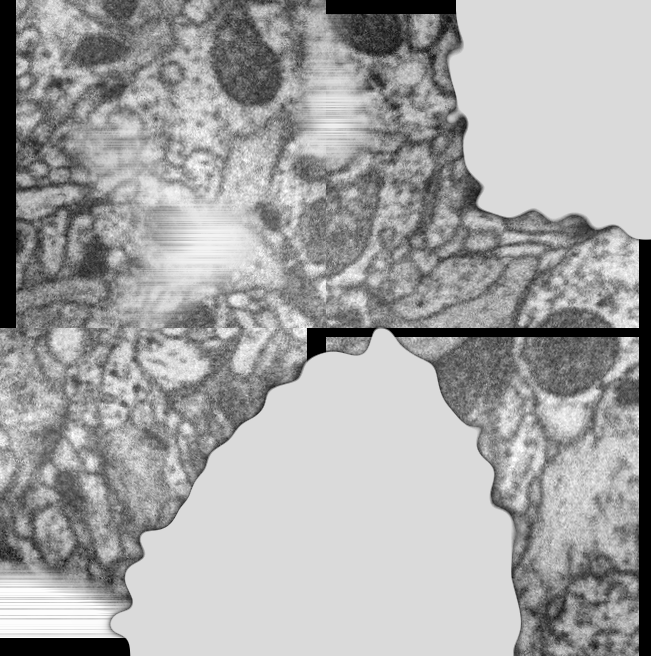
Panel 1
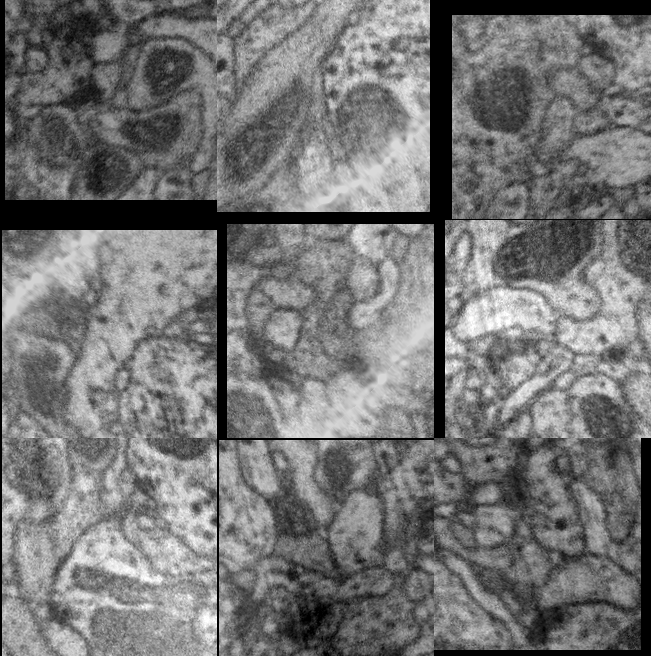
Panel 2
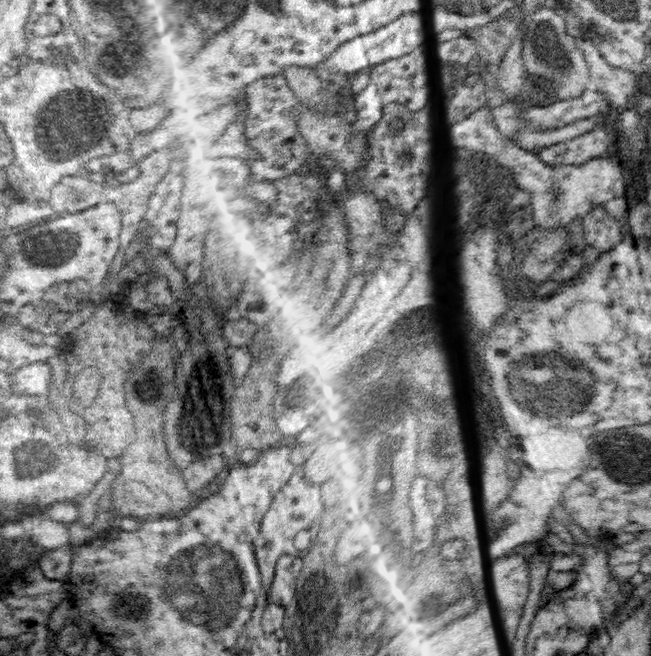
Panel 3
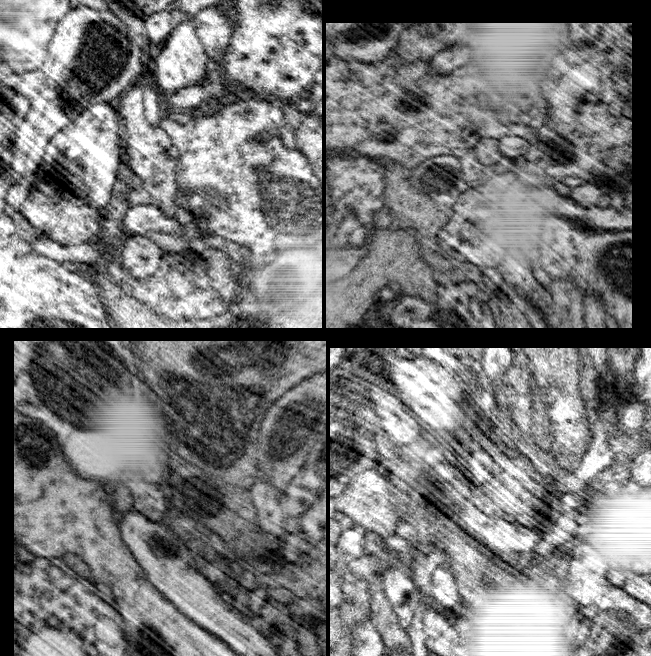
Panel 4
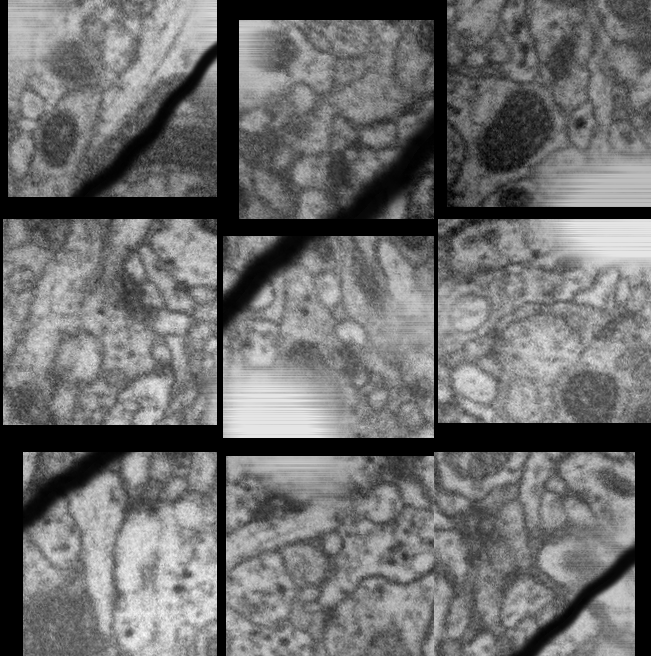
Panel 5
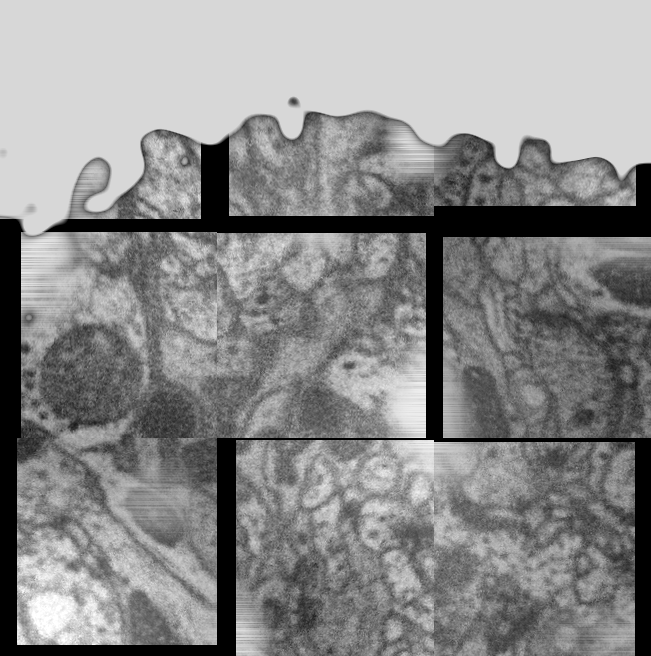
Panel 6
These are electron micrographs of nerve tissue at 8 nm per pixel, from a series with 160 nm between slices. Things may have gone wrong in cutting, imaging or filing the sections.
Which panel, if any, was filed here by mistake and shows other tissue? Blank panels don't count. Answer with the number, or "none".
none

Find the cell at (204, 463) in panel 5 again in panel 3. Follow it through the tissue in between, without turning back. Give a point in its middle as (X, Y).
(599, 232)

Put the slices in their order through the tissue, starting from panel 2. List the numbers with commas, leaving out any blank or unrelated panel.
2, 1, 4, 6, 3, 5

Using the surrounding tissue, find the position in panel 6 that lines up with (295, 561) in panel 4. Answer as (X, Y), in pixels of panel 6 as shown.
(293, 552)

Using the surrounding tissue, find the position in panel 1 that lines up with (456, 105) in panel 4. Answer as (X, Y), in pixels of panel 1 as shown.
(199, 81)

